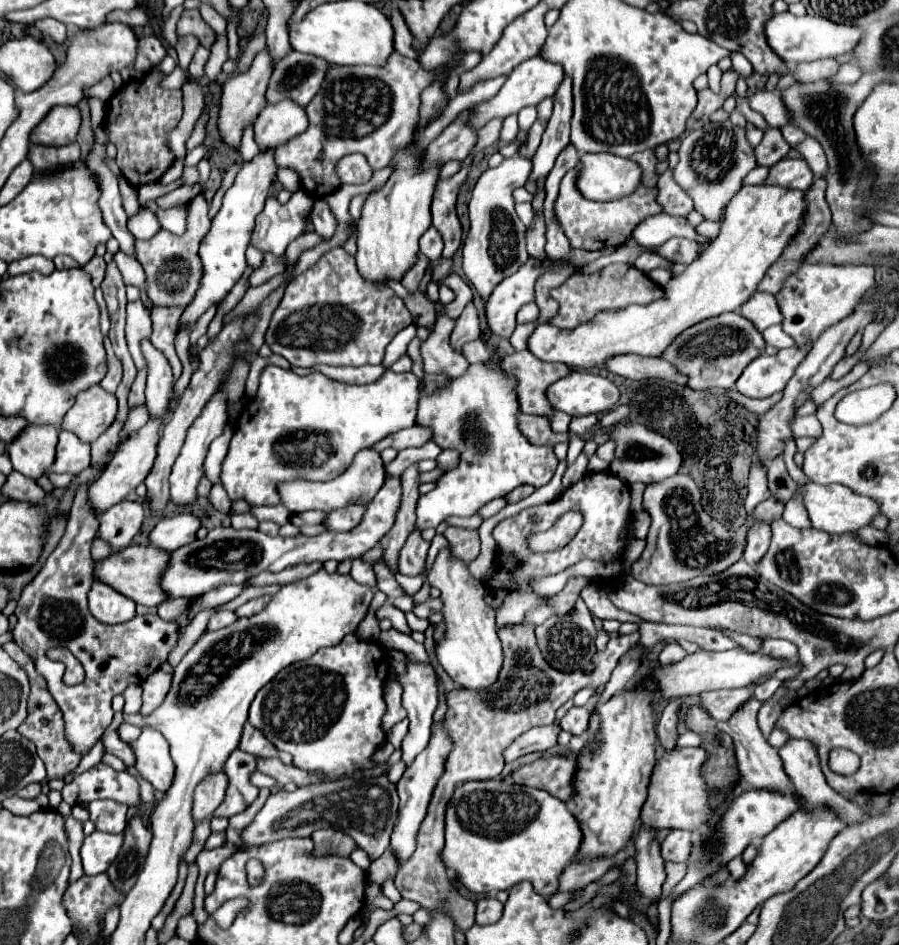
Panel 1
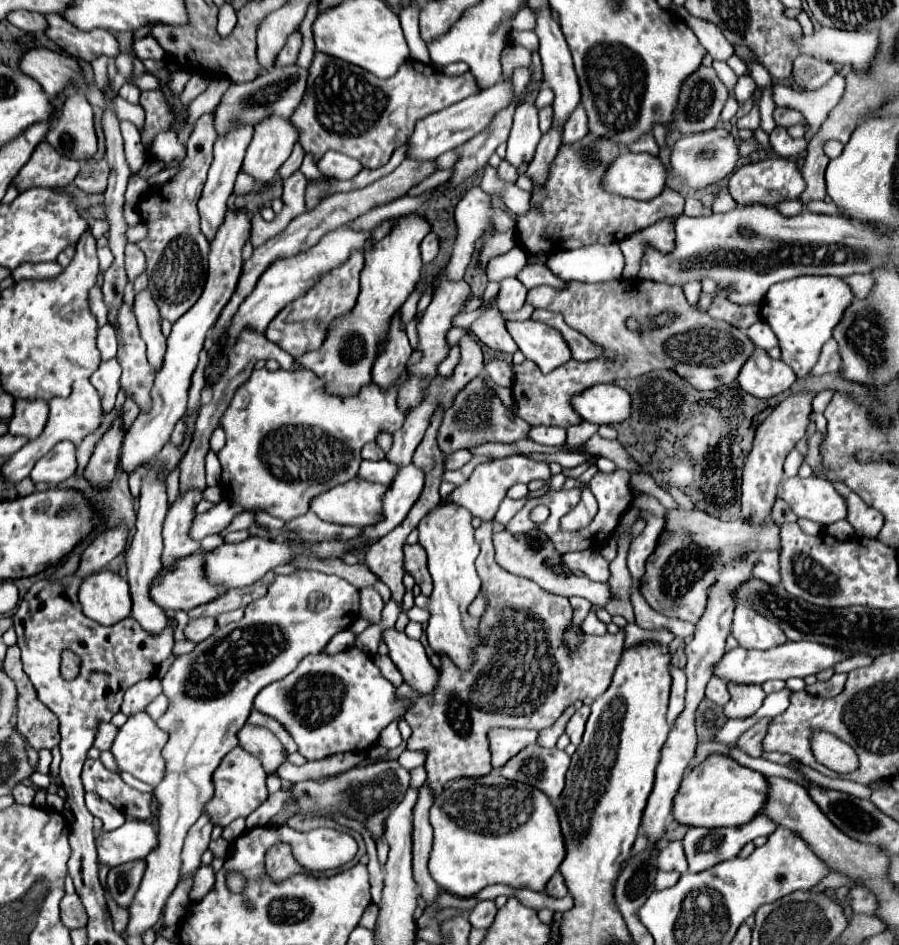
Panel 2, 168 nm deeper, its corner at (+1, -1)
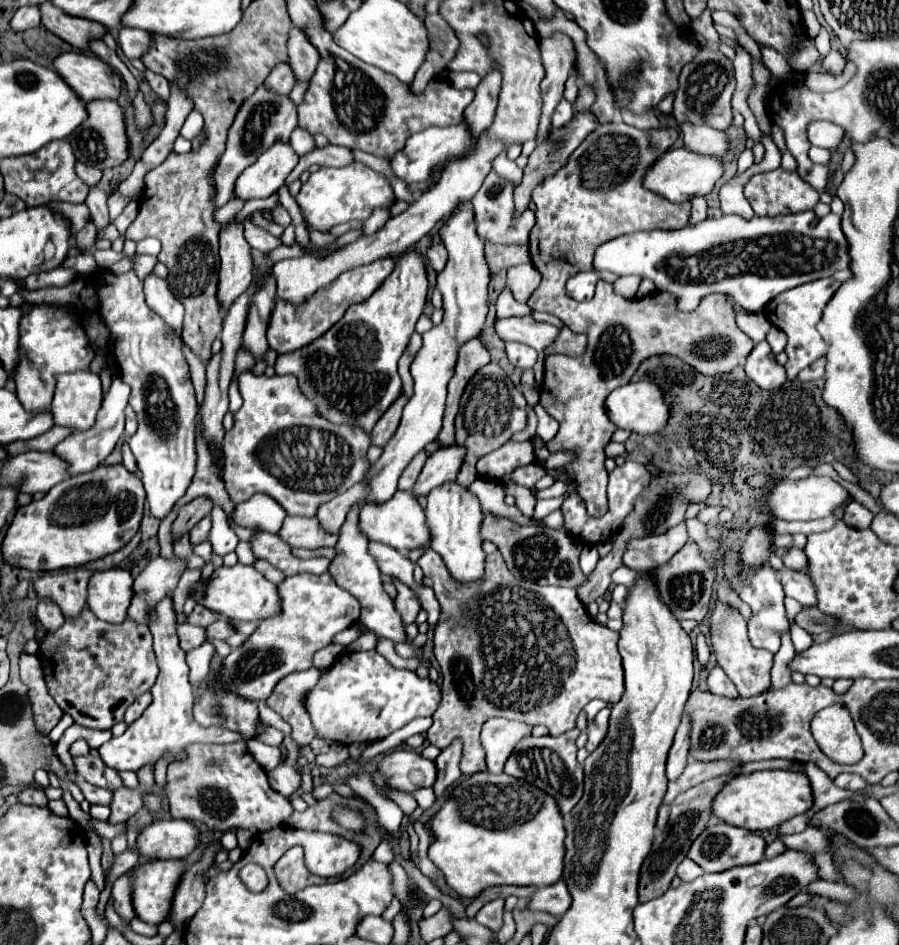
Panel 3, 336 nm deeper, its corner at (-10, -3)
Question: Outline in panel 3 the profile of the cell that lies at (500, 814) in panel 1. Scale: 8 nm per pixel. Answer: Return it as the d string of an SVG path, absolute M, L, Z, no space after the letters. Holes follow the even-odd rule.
M481 771L463 777L451 791L443 807L431 817L429 833L433 837L429 859L445 873L447 885L461 897L477 897L493 885L535 885L545 887L561 879L565 855L565 827L559 807L545 791L511 775L493 775Z

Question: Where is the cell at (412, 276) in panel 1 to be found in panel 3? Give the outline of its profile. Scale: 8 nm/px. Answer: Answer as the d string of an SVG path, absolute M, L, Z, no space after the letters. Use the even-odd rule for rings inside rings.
M401 395L401 397L397 399L397 403L393 403L393 405L389 407L389 411L377 421L377 425L375 425L373 431L371 431L371 443L373 443L373 445L383 447L383 445L393 437L393 433L397 431L397 425L399 425L401 413L403 413L403 407L405 407L405 403L407 403L405 399L407 399L407 397Z

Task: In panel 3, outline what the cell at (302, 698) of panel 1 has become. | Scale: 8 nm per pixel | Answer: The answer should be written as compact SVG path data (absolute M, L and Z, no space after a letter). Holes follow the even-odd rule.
M375 649L361 653L343 653L335 665L323 669L321 681L307 695L305 705L319 739L341 741L343 745L359 741L385 739L417 717L435 713L441 691L429 677L423 679L415 671L395 669Z

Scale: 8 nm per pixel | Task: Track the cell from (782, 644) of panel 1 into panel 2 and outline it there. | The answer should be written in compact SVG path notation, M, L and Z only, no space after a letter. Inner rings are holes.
M738 607L734 611L732 635L746 649L770 649L788 641L774 623L748 607Z

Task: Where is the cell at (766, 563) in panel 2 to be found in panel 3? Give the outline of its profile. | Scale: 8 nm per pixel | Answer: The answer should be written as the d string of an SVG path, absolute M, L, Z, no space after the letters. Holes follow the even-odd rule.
M783 569L779 571L779 579L787 597L797 599L801 605L817 605L817 595L813 593L813 581L809 581L807 573Z

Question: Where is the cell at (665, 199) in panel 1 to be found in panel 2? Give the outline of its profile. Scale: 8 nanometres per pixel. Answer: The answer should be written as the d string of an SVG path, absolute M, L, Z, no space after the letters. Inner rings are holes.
M688 197L688 199L686 199L686 205L684 205L684 213L686 213L686 215L710 215L712 211L702 209L702 205L700 205L698 199Z

